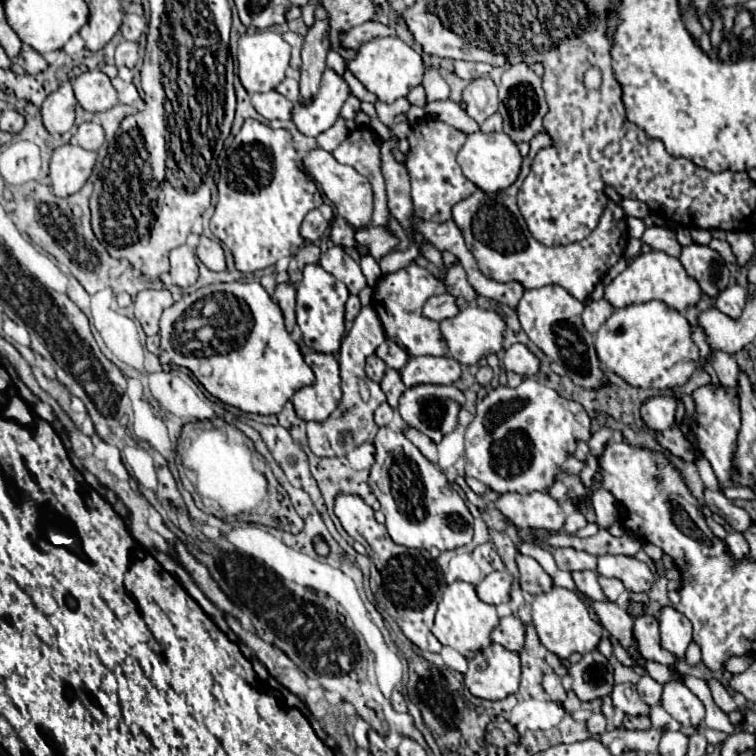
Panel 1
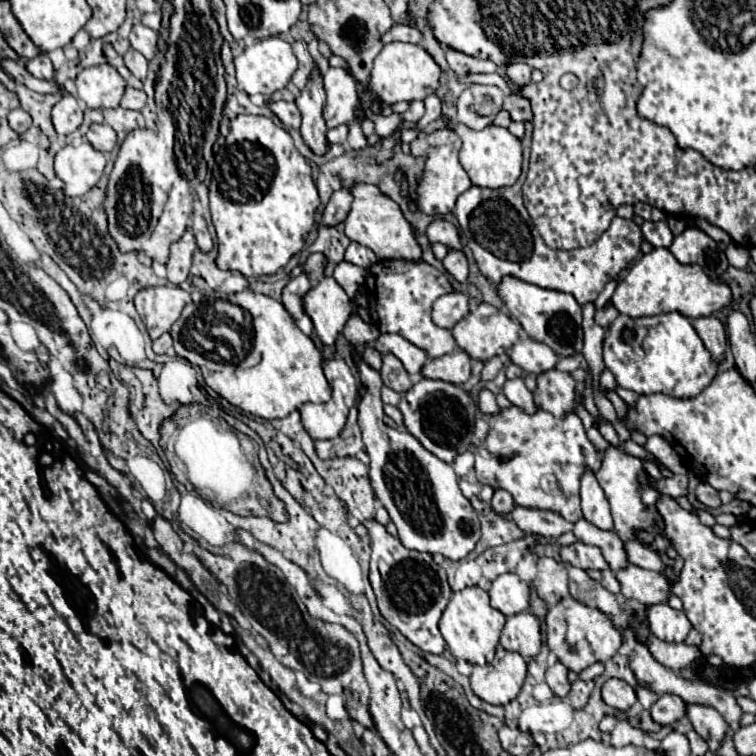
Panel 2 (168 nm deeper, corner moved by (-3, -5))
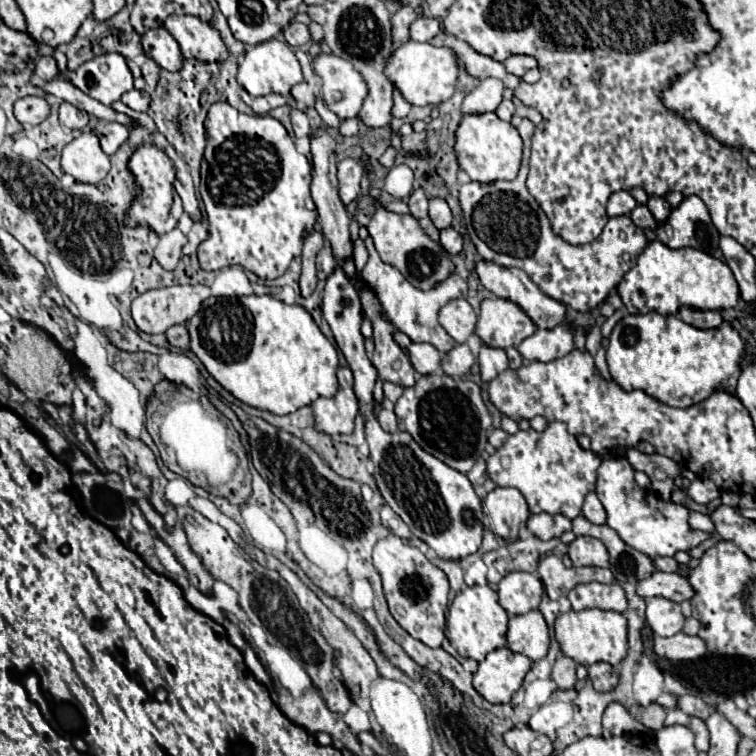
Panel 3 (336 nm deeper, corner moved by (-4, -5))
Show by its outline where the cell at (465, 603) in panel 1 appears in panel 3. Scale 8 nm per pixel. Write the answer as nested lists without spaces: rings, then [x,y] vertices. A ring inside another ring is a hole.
[[[471,586],[461,590],[449,606],[447,616],[449,640],[463,658],[473,658],[481,662],[489,652],[505,646],[507,632],[507,612],[497,602],[497,592],[491,586]]]

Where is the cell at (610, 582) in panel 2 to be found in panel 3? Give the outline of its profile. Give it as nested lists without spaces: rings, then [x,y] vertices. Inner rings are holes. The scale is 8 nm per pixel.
[[[547,554],[539,560],[539,576],[551,600],[559,600],[569,590],[573,590],[581,582],[615,582],[613,574],[607,568],[565,568],[561,558],[555,554]]]

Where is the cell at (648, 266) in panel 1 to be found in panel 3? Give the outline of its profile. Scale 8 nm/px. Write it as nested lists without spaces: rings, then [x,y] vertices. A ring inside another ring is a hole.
[[[653,240],[643,250],[635,268],[623,276],[617,292],[629,314],[659,312],[663,316],[675,316],[683,306],[699,310],[725,310],[739,302],[739,288],[727,264],[693,248],[671,250],[659,240]]]

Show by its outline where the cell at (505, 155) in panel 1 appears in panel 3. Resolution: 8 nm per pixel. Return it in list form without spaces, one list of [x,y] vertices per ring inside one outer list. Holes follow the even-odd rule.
[[[481,114],[481,116],[463,116],[457,130],[457,156],[459,166],[469,174],[471,180],[477,182],[495,182],[495,180],[515,180],[521,168],[521,152],[523,140],[509,122],[497,118],[497,114]]]

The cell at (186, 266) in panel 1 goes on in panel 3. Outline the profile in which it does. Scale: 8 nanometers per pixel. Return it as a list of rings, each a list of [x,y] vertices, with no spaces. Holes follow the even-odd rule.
[[[179,228],[159,236],[159,246],[155,248],[155,260],[161,264],[161,268],[169,272],[175,270],[185,244],[187,244],[187,238]]]

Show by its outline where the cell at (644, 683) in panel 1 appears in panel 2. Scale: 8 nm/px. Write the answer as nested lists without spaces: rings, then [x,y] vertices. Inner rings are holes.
[[[662,694],[660,700],[652,706],[650,714],[658,724],[674,724],[686,716],[686,708],[688,708],[688,704],[680,696]]]

